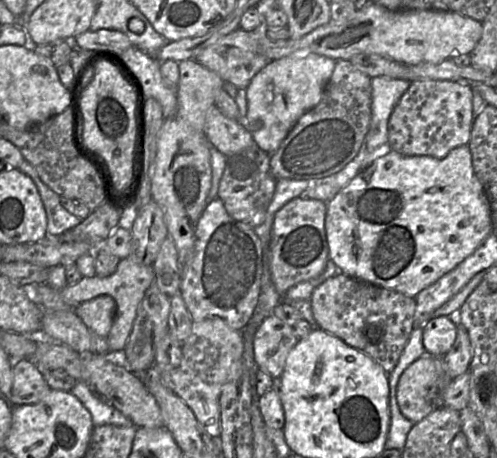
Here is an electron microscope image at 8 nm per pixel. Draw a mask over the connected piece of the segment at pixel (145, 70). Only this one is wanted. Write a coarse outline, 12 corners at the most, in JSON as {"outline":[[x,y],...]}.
{"outline":[[135,46],[120,55],[139,78],[146,98],[161,104],[165,119],[177,94],[165,84],[161,62]]}

